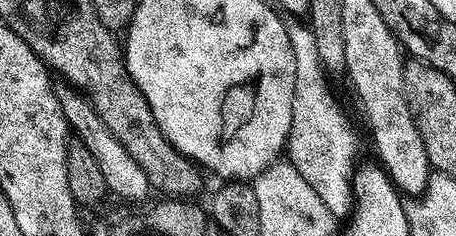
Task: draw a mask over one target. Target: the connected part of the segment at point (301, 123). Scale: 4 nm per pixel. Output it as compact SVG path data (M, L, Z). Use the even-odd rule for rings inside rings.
M294 16L283 17L282 23L288 32L288 41L292 44L292 57L296 60L292 122L290 135L286 137L285 153L290 154L288 162L312 186L313 191L328 206L329 212L336 219L342 220L352 210L352 183L356 173L354 157L358 154L358 138L330 91L328 71L321 62L316 38L309 25Z

